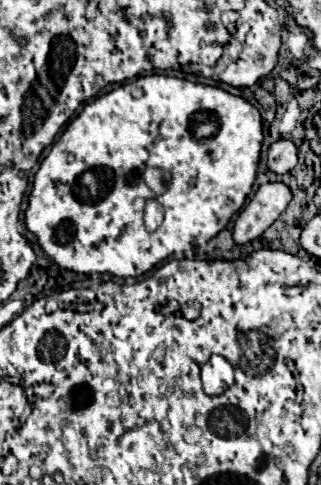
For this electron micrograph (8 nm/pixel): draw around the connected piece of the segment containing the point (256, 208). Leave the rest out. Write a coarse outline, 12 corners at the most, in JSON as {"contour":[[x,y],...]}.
{"contour":[[282,182],[260,186],[234,222],[234,242],[256,240],[286,210]]}

